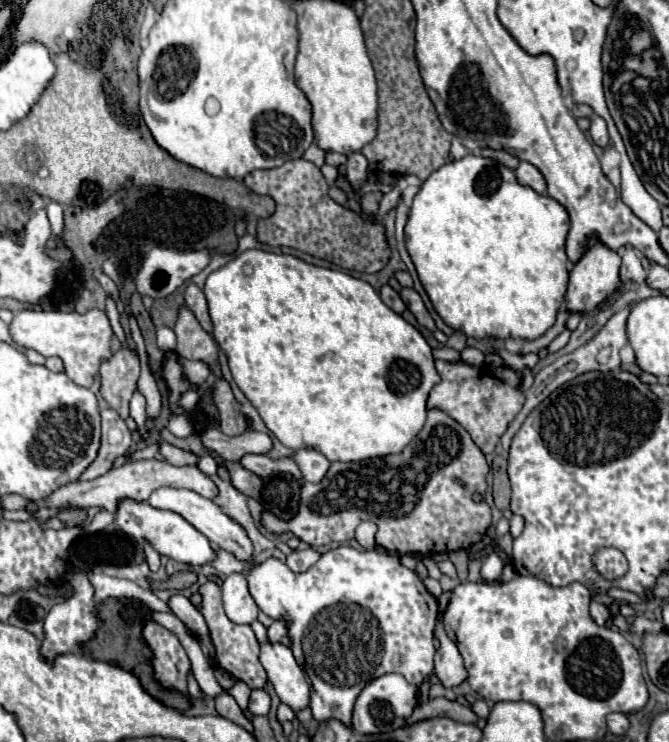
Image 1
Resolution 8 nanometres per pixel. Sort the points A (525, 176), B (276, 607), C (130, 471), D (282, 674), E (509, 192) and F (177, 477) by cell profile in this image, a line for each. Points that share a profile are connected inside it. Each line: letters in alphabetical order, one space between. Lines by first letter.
A
B
C F
D
E

